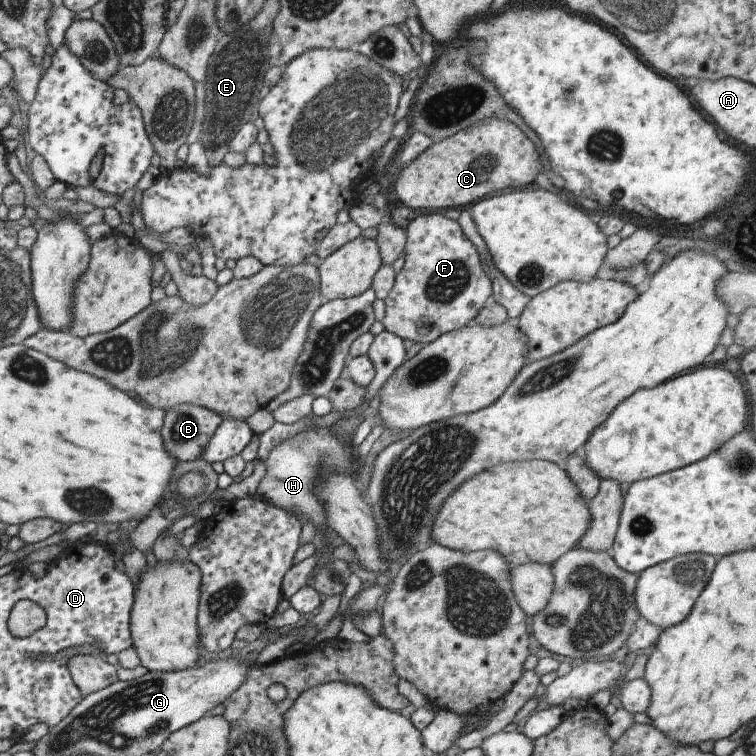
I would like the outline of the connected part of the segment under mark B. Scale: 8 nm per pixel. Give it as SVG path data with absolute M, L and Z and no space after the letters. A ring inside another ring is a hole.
M181 403L167 409L161 426L161 438L169 451L179 461L198 458L220 424L220 417L204 407Z

